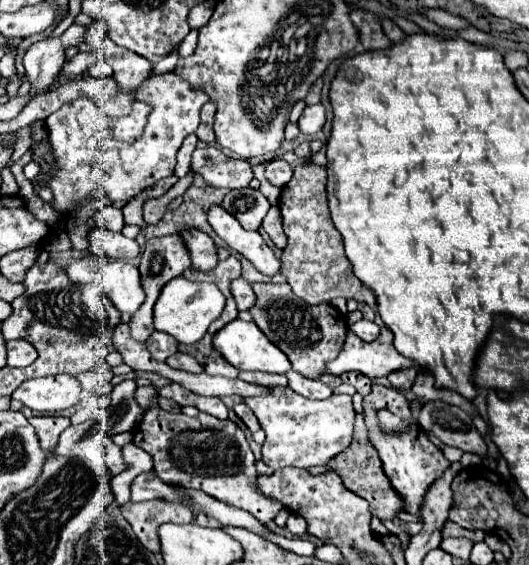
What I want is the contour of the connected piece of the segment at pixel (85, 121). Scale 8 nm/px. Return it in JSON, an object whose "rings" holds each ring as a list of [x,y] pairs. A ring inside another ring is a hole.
{"rings":[[[167,72],[143,82],[143,88],[137,90],[137,100],[151,104],[153,112],[147,118],[143,134],[133,142],[113,141],[111,131],[97,124],[95,104],[89,98],[61,106],[45,120],[49,144],[57,160],[57,172],[49,182],[49,188],[55,194],[53,208],[57,212],[65,212],[85,198],[107,196],[113,202],[129,200],[157,180],[173,174],[175,156],[183,140],[197,130],[201,106],[209,102],[209,96],[195,90],[181,76]]]}

